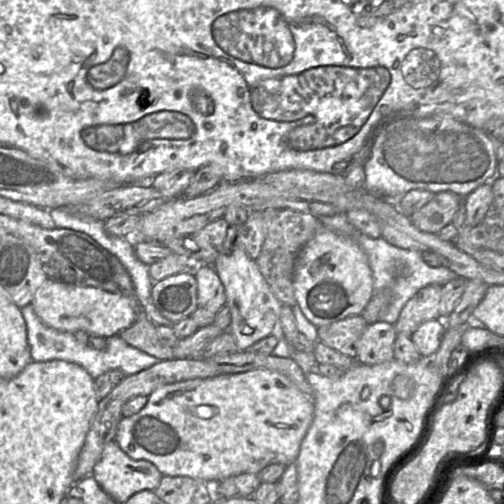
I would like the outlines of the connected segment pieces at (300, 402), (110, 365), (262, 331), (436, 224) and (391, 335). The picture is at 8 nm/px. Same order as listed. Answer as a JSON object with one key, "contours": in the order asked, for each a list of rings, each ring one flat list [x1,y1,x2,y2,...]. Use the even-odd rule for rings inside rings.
{"contours":[[[265,368,212,378,196,378,159,387,137,414,123,417,115,441,133,460,153,463,161,474,187,476,218,483,242,473,259,474,270,464,295,462,302,440,314,418,314,401,283,374]],[[31,303,22,307,20,310,27,327,27,340,32,361,46,362,50,360,63,360,75,363,83,367,93,379,114,369,121,370,125,376,137,374,160,361,156,357,129,345,119,334,106,338,107,347,104,350,96,350,81,345,77,342,73,333,59,331,45,325,35,314]],[[236,249,229,254,220,253,212,266,224,285,226,305,231,313,229,330,238,349,247,350,259,340,272,335,283,304,271,291,256,261,244,250]],[[441,191,433,199,416,211,410,220,424,232,438,234,451,223,457,213,462,197,451,191]],[[385,321,369,324,358,342,357,362,376,365,393,360,393,346,396,336,393,324]]]}

